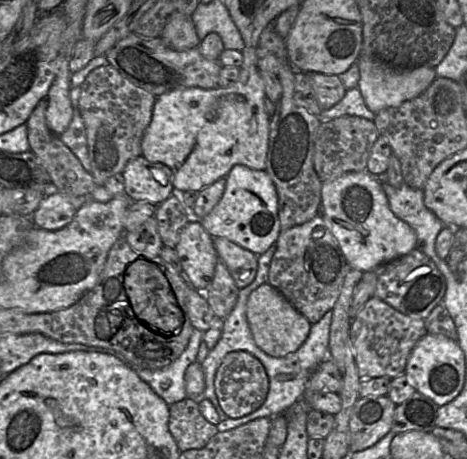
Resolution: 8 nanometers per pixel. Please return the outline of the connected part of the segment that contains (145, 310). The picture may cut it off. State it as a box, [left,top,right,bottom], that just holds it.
[124,256,192,333]

